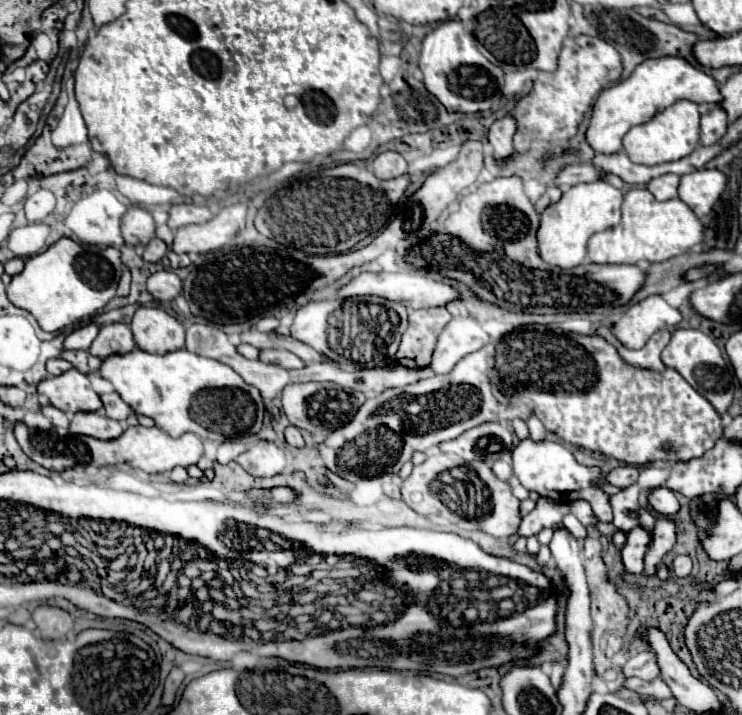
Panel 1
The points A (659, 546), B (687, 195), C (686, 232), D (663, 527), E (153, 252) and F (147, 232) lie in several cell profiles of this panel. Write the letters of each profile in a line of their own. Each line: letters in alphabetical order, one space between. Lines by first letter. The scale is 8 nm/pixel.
A D
B
C
E
F

